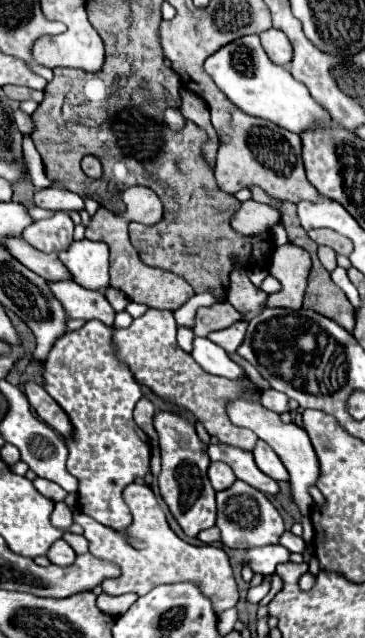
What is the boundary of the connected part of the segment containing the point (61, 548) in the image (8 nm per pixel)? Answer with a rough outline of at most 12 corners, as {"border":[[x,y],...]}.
{"border":[[57,540],[47,556],[53,564],[71,566],[77,554]]}

